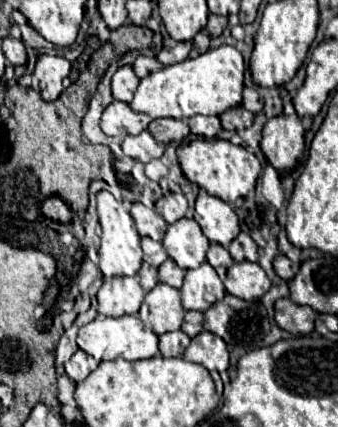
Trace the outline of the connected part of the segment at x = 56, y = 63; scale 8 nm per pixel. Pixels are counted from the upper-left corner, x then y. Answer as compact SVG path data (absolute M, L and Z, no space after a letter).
M41 55L33 71L33 87L41 93L45 101L55 101L63 91L63 77L69 75L71 63L65 57Z

